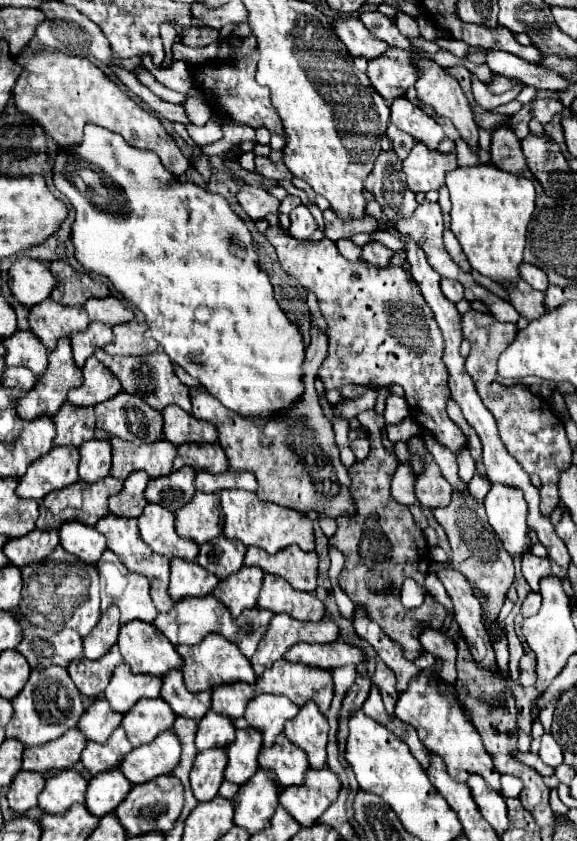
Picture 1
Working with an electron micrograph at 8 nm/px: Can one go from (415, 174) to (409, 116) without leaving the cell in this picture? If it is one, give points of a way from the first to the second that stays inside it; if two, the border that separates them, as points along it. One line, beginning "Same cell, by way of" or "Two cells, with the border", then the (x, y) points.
Two cells, with the border (417, 142), (425, 143), (427, 146), (429, 146), (430, 149), (438, 150)

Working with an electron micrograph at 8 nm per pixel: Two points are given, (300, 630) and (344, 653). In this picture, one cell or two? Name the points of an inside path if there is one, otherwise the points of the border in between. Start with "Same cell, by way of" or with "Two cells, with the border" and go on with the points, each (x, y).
Two cells, with the border (283, 658), (286, 651), (296, 645), (296, 643), (326, 644), (333, 643), (339, 638)

